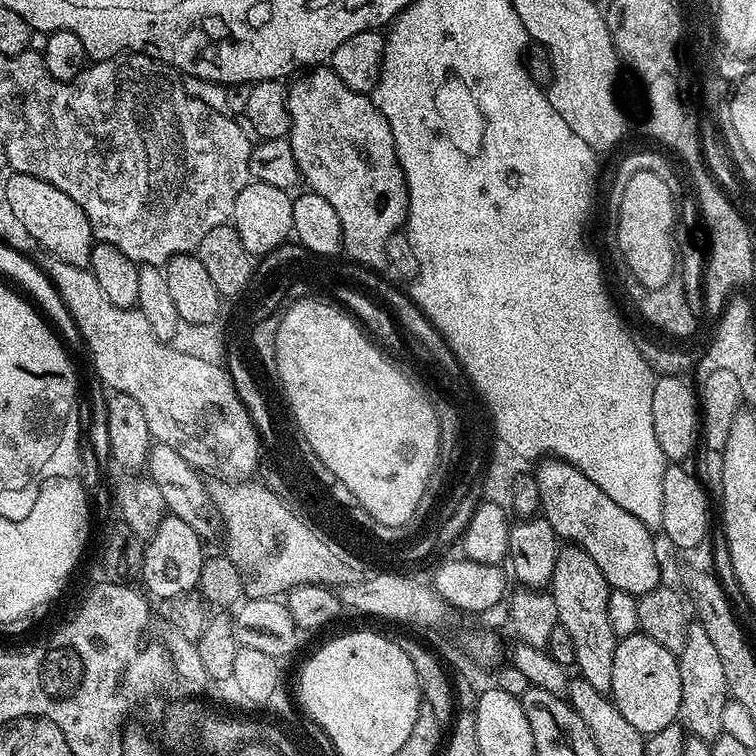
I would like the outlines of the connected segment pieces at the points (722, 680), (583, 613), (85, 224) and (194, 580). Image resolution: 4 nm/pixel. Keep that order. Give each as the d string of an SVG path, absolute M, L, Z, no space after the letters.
M699 622L693 623L686 634L686 646L678 654L680 677L682 678L682 706L680 716L682 724L691 735L706 741L713 741L723 733L722 710L726 710L726 702L730 699L726 674L722 670L722 662L714 642L706 634Z
M564 546L556 558L550 593L557 607L558 620L574 642L575 671L601 693L611 693L614 675L614 650L618 638L610 630L610 614L606 614L608 583L598 570L598 562L579 546Z
M21 172L9 175L9 177L4 184L2 200L18 218L18 222L26 226L30 235L51 256L56 256L70 266L88 268L94 237L86 214L82 214L82 206L78 206L74 198L62 194L58 186L50 186L50 182L42 182L38 178Z
M165 515L164 521L156 527L154 534L147 537L144 546L144 561L138 576L139 579L144 579L143 587L147 595L161 601L191 593L197 587L199 575L202 574L206 557L204 546L205 541L195 532L193 526L174 515Z

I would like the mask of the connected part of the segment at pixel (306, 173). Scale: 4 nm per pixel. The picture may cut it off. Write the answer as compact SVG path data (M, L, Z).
M317 66L296 79L291 81L292 88L290 84L287 89L290 123L286 139L303 183L311 191L322 194L322 198L334 206L338 222L342 222L343 251L347 259L375 270L383 269L387 239L401 231L408 219L408 187L396 157L394 134L384 115L377 110L371 95L350 90L350 86L346 86L346 82L342 82L331 67Z

